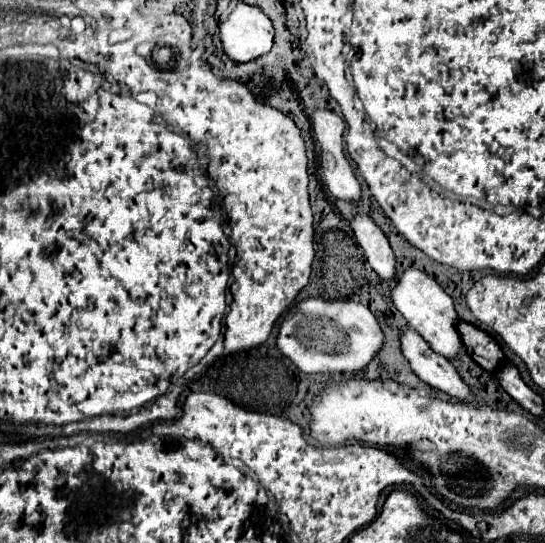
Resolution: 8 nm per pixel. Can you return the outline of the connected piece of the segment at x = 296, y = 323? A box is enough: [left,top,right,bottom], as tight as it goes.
[275,299,383,373]

